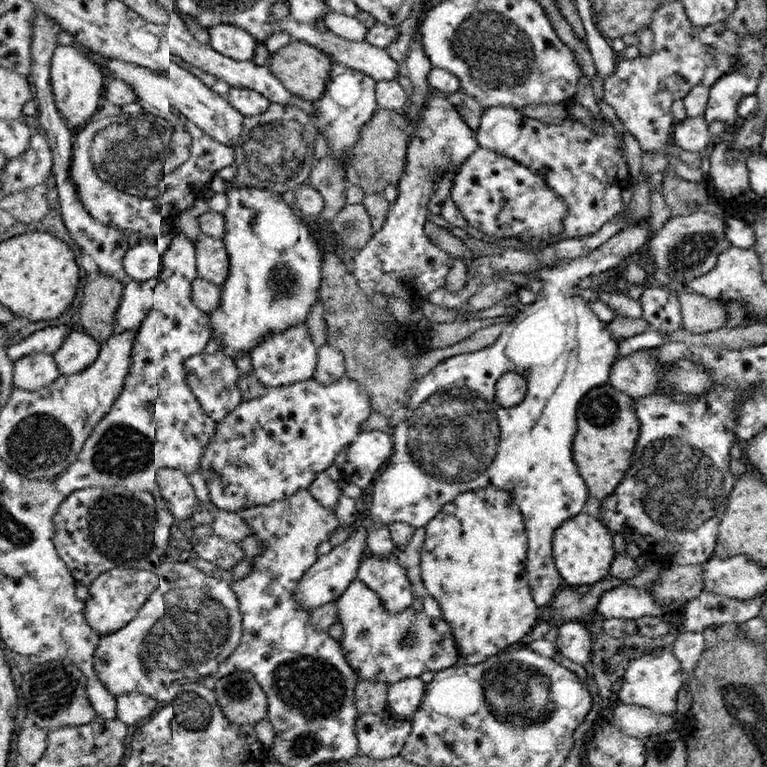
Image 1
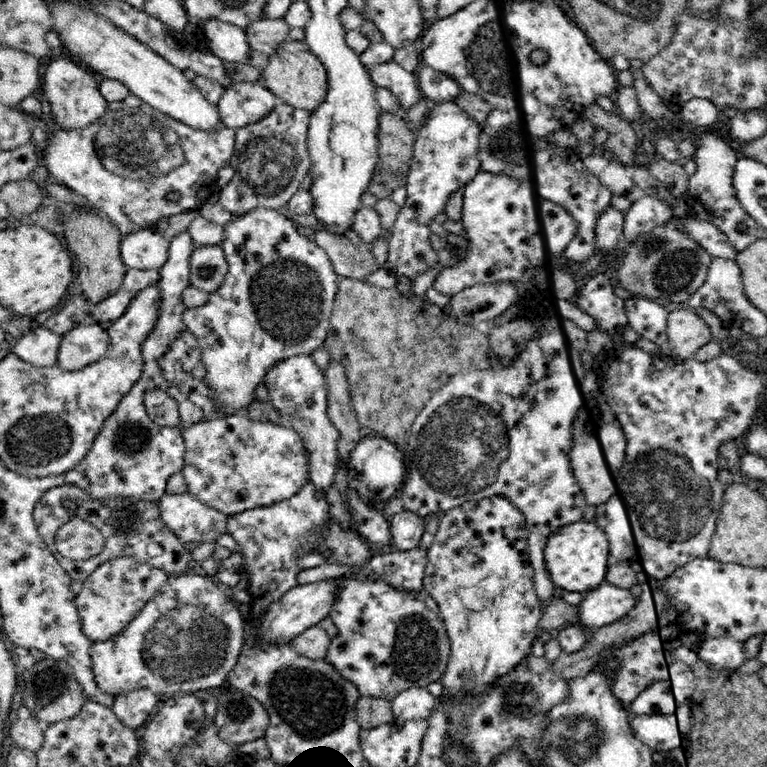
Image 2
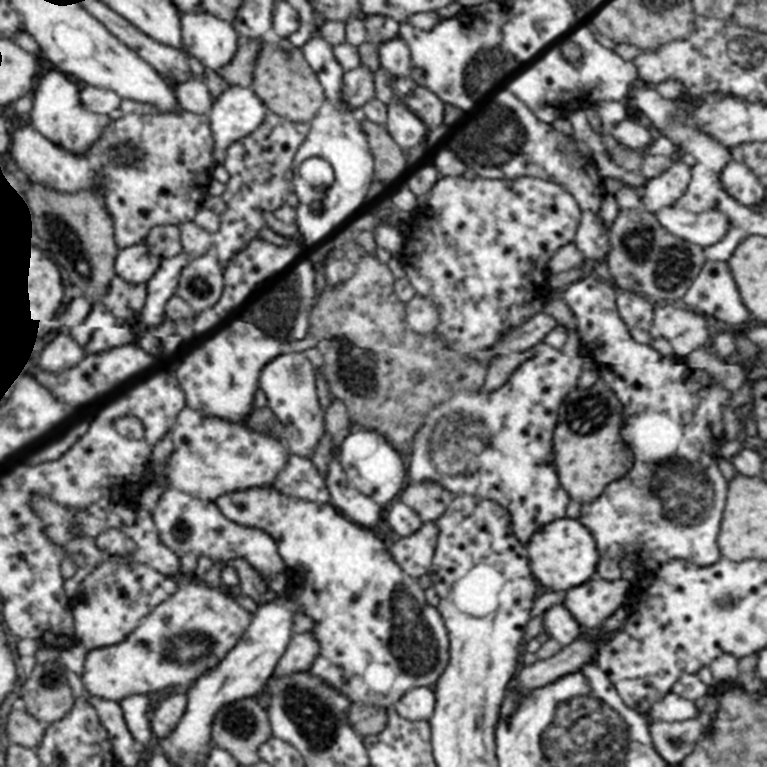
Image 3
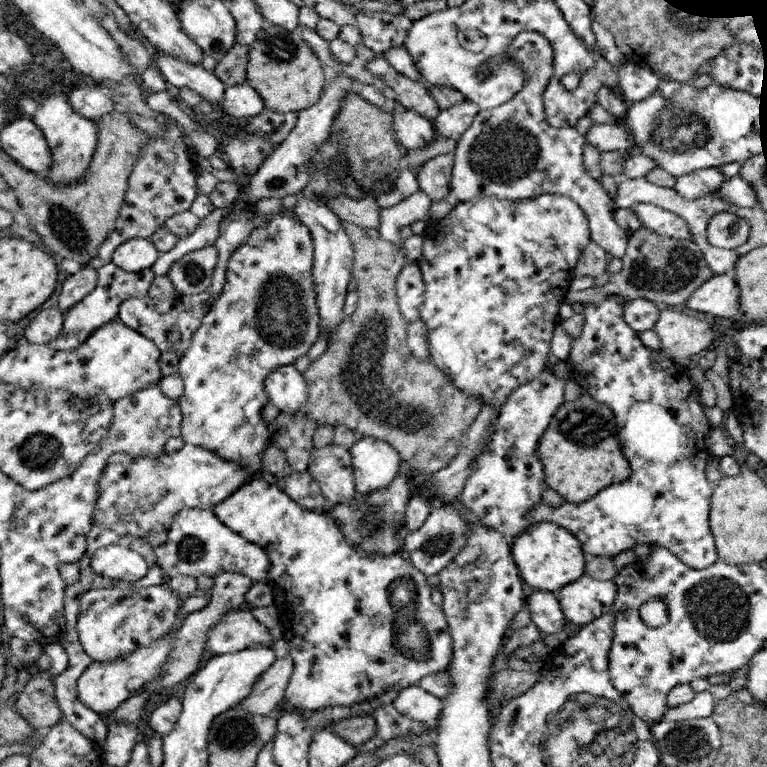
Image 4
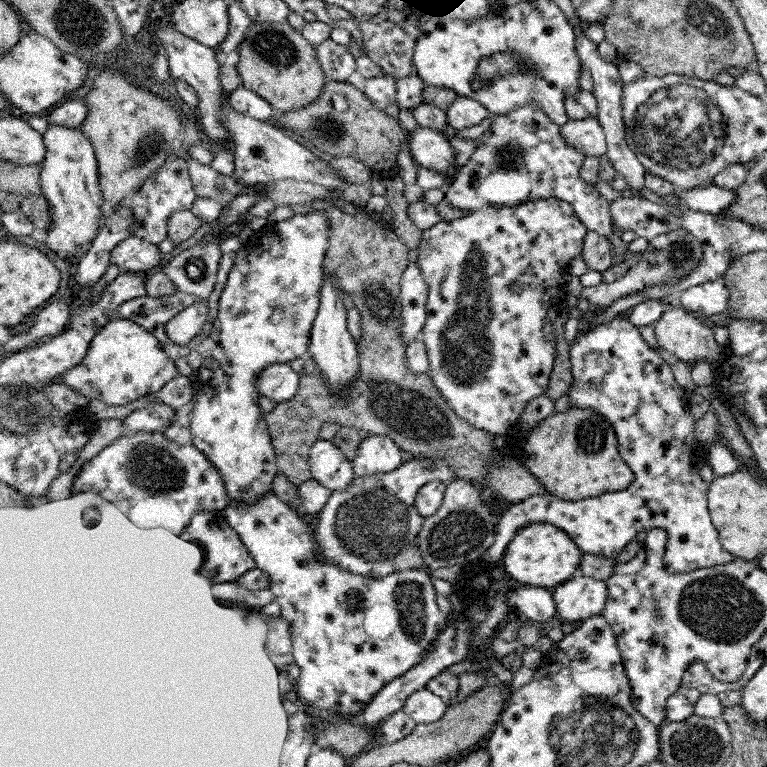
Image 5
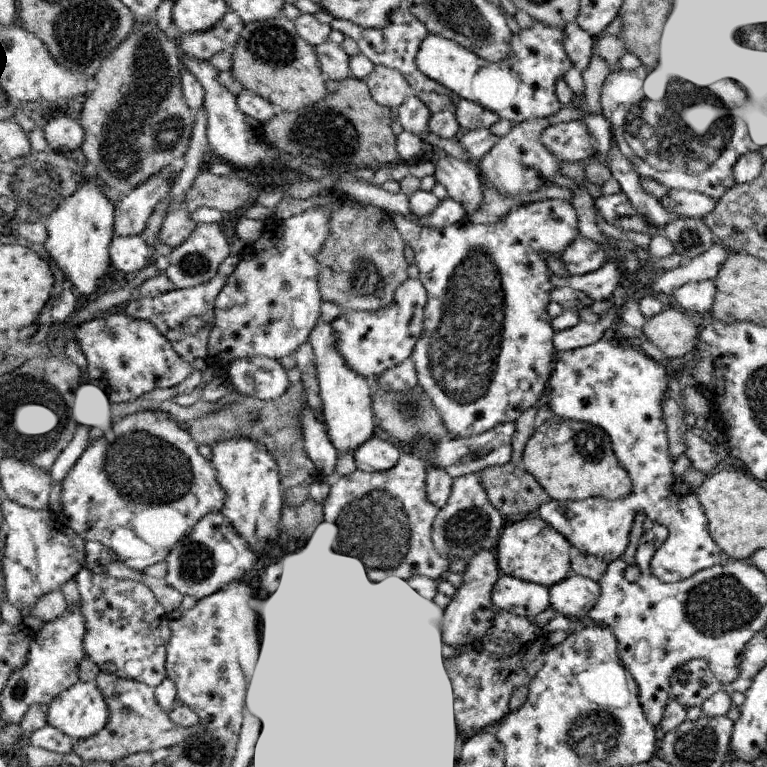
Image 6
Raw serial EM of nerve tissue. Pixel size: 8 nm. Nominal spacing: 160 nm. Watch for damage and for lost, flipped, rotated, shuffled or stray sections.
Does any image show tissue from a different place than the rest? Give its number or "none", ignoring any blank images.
none

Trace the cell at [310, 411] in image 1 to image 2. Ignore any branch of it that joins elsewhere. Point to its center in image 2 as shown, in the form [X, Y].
[236, 465]

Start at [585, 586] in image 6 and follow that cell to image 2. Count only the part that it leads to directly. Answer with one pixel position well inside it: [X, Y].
[606, 605]

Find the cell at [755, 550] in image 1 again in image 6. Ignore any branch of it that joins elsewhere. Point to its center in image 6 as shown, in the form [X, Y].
[743, 518]

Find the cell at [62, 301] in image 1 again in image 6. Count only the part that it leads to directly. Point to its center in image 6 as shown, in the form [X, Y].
[2, 286]

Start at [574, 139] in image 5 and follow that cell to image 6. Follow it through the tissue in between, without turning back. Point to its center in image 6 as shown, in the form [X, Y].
[569, 141]

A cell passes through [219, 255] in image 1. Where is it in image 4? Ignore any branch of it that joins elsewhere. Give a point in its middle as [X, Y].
[193, 273]

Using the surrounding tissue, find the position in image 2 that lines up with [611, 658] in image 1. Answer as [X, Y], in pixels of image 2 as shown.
[616, 667]

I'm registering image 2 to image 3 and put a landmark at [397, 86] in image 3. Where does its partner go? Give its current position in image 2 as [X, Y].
[404, 71]

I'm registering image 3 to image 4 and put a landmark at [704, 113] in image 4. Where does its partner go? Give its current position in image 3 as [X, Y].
[693, 107]

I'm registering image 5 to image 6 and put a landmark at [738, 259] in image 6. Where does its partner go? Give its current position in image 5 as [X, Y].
[738, 259]

